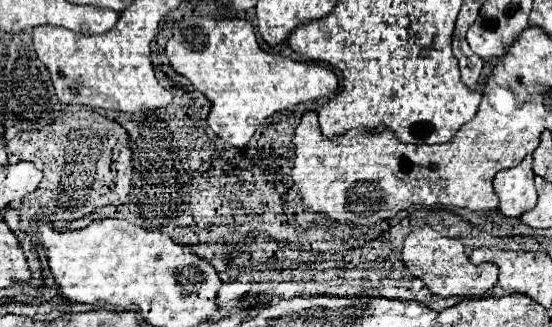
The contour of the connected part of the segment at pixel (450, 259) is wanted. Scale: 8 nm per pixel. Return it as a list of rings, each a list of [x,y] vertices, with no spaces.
[[[419,227],[413,233],[409,233],[403,241],[401,255],[403,255],[405,267],[411,271],[411,275],[423,279],[423,283],[427,285],[427,289],[433,295],[441,295],[441,297],[453,297],[453,295],[473,297],[475,295],[475,297],[481,297],[497,285],[497,275],[499,275],[497,265],[493,265],[493,263],[473,265],[469,261],[469,257],[465,255],[459,239],[435,237],[435,231],[431,231],[431,227]]]

